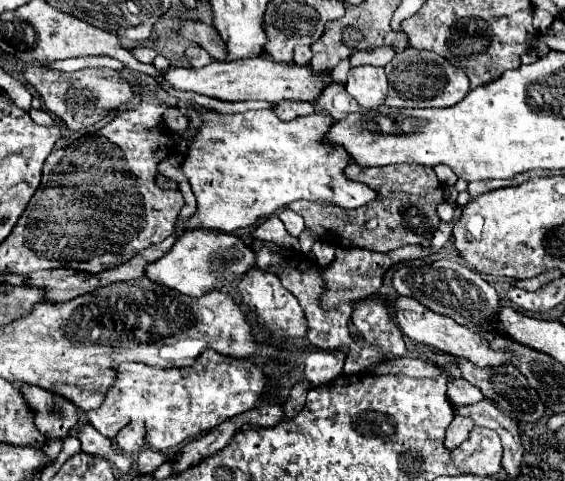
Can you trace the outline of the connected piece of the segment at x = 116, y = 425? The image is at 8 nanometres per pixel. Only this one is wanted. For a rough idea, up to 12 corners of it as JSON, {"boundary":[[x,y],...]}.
{"boundary":[[206,349],[190,367],[120,363],[90,425],[144,419],[170,451],[260,405],[262,371]]}

